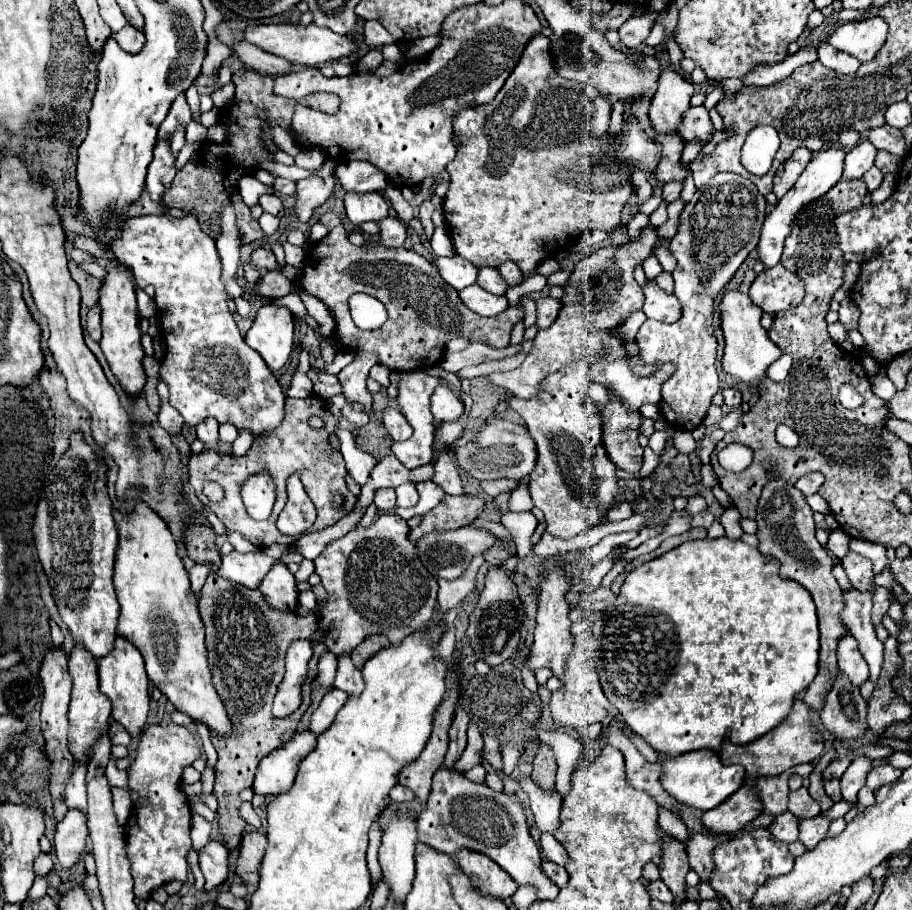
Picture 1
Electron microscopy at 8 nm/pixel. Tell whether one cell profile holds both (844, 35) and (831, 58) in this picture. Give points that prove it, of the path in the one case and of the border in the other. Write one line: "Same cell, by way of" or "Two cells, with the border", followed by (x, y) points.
Two cells, with the border (825, 44), (831, 45), (832, 47), (835, 47), (838, 51), (847, 53), (848, 55), (855, 57), (857, 60), (859, 60), (860, 63)

